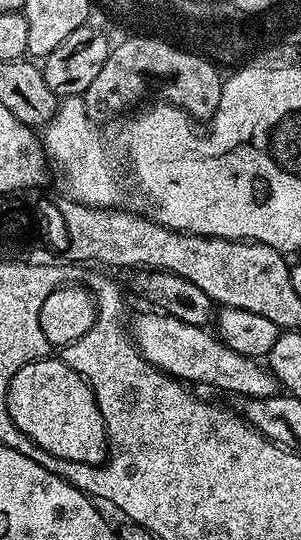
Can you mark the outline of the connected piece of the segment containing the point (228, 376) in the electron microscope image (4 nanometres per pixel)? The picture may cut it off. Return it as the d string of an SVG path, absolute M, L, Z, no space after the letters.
M149 309L146 315L138 317L135 344L149 364L186 384L202 383L247 399L266 399L278 394L278 381L264 362L235 353L212 330L187 325L187 321L179 321L160 310Z

